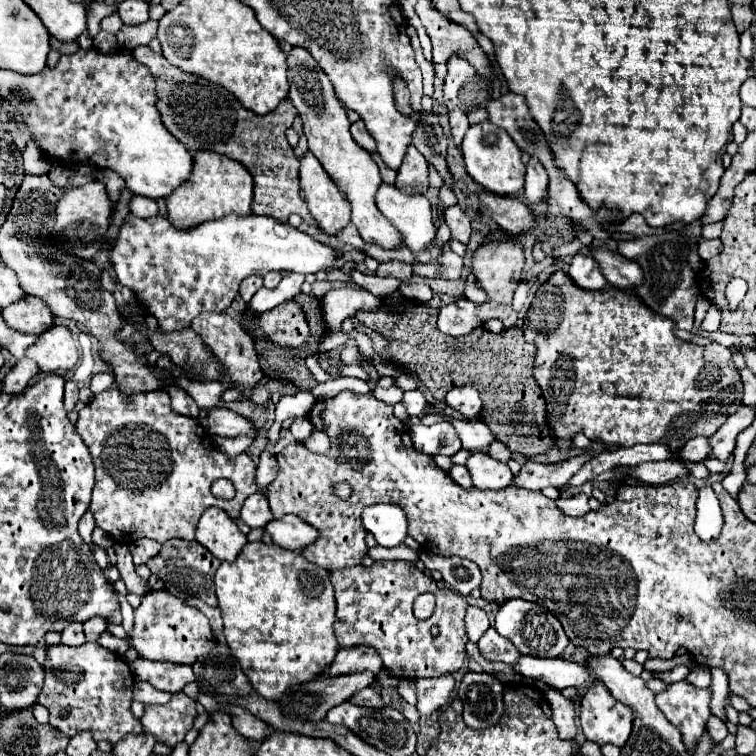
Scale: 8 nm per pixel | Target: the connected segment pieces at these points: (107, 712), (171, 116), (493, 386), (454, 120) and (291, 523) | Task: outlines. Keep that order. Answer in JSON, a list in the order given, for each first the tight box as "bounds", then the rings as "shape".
[{"bounds":[38,643,142,745],"shape":[[[84,643],[80,647],[68,647],[68,645],[52,645],[48,647],[48,657],[44,661],[46,671],[46,683],[38,697],[38,701],[50,711],[50,725],[64,731],[64,735],[74,737],[76,733],[90,731],[96,741],[110,741],[112,745],[118,743],[128,733],[142,733],[142,723],[136,719],[130,711],[132,705],[132,689],[134,689],[134,675],[128,669],[128,665],[116,657],[112,651],[98,643]]]},{"bounds":[132,45,316,225],"shape":[[[148,45],[132,49],[132,55],[136,61],[144,63],[154,77],[158,97],[156,107],[164,127],[190,153],[204,149],[214,151],[242,163],[250,171],[250,175],[254,177],[252,211],[256,215],[268,215],[284,223],[295,213],[305,222],[316,225],[316,220],[308,213],[307,205],[300,197],[300,161],[294,157],[294,151],[286,141],[286,129],[292,127],[292,121],[296,117],[296,107],[288,97],[280,101],[276,111],[270,111],[268,115],[256,115],[250,113],[250,109],[242,107],[242,103],[236,101],[236,97],[228,89],[214,85],[204,77],[184,73],[162,53],[154,53]]]},{"bounds":[356,301,556,457],"shape":[[[412,301],[406,303],[404,313],[390,309],[386,303],[376,313],[358,313],[356,317],[370,329],[392,339],[392,349],[386,359],[390,359],[400,369],[412,369],[418,373],[422,383],[428,387],[436,401],[444,401],[444,395],[458,385],[472,385],[480,391],[482,401],[492,401],[488,405],[492,413],[492,433],[496,441],[504,443],[510,451],[524,457],[546,453],[554,447],[556,437],[548,427],[546,419],[538,417],[528,423],[522,415],[522,405],[544,405],[542,389],[532,377],[536,347],[524,339],[520,327],[510,327],[498,335],[478,327],[466,337],[446,337],[436,327],[436,311],[428,305]]]},{"bounds":[450,111,470,147],"shape":[[[452,111],[450,113],[450,129],[452,129],[452,137],[454,137],[454,143],[460,147],[462,141],[464,141],[464,135],[468,131],[470,123],[468,123],[468,117],[466,113],[456,113]]]},{"bounds":[264,515,318,551],"shape":[[[284,515],[282,519],[274,519],[264,529],[278,547],[290,551],[300,551],[304,545],[312,543],[318,537],[316,529],[312,529],[312,525],[296,515]]]}]

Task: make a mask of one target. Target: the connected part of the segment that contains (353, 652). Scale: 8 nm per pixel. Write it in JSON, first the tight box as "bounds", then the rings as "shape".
{"bounds":[318,649,382,679],"shape":[[[340,649],[336,653],[336,659],[318,677],[320,679],[338,677],[354,671],[372,671],[374,675],[378,675],[382,671],[382,665],[380,665],[380,659],[372,653],[372,649]]]}

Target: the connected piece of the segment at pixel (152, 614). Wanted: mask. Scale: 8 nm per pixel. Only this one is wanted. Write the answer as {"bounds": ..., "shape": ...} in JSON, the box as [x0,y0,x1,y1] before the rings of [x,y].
{"bounds":[132,589,216,665],"shape":[[[160,589],[160,591],[146,593],[142,597],[140,607],[134,609],[132,647],[138,651],[142,659],[192,665],[196,657],[208,655],[216,647],[216,637],[210,627],[210,621],[202,611],[176,599],[166,589]]]}

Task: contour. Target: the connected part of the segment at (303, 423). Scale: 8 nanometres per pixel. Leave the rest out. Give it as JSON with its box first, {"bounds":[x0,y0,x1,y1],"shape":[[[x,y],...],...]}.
{"bounds":[290,417,314,441],"shape":[[[296,417],[294,419],[294,423],[292,423],[292,427],[290,427],[290,431],[292,431],[292,435],[296,437],[296,441],[306,441],[310,435],[312,435],[312,431],[314,431],[314,427],[312,427],[312,423],[308,421],[308,419],[304,419],[304,417]]]}

